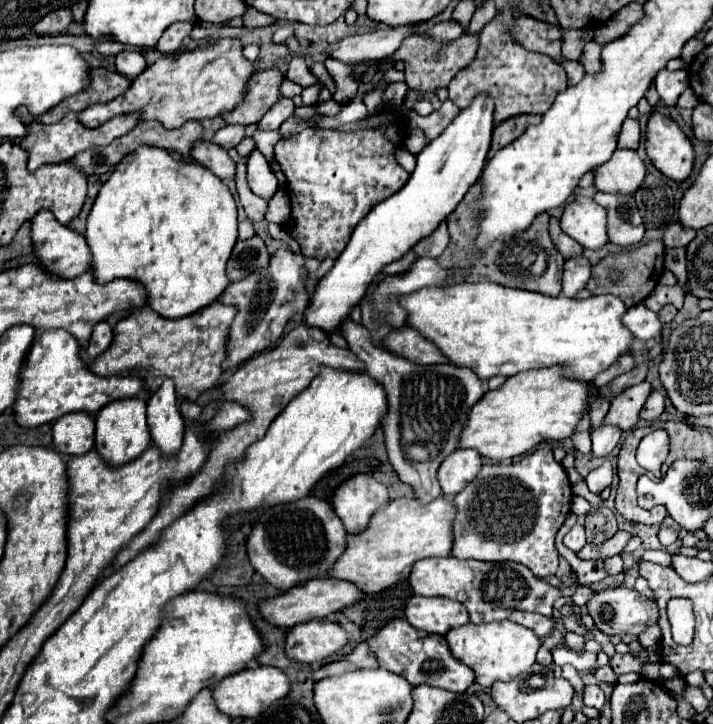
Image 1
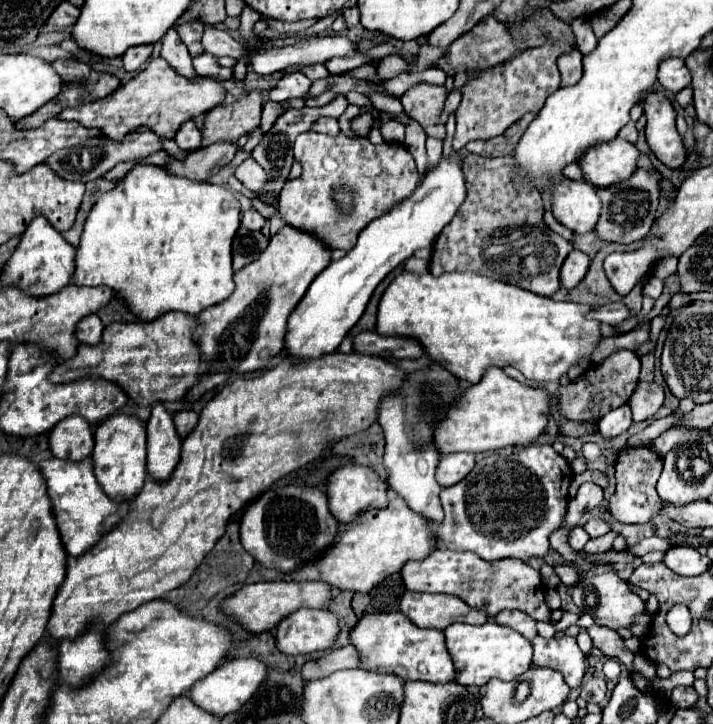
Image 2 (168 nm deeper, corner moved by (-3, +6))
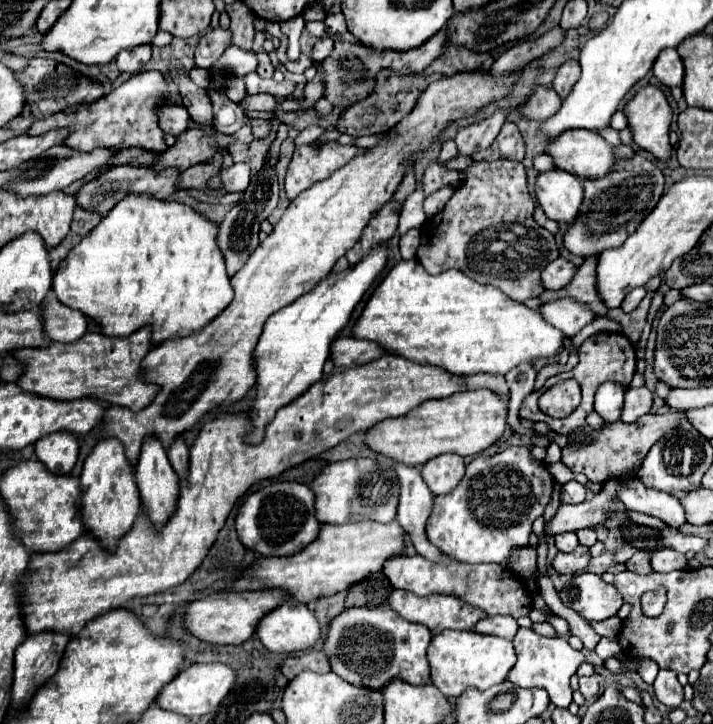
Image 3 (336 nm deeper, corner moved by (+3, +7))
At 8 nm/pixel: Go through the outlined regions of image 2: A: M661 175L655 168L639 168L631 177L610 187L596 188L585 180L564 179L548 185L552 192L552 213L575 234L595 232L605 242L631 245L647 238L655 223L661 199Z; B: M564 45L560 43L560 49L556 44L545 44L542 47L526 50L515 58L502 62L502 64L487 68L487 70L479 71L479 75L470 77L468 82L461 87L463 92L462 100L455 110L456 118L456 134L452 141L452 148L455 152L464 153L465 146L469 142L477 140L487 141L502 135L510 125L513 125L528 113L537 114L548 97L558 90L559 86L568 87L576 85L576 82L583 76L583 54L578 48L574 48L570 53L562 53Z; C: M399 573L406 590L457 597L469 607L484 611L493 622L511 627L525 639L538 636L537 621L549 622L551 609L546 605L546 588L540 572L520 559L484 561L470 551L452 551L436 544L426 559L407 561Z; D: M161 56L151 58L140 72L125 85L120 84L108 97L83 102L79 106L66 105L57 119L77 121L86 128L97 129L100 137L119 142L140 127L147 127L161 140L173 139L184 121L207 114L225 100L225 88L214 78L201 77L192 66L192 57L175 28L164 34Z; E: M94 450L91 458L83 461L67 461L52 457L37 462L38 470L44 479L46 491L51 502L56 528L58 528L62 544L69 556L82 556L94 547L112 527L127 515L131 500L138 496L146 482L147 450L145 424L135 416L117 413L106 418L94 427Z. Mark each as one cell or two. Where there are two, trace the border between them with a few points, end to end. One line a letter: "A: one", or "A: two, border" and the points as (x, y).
A: two, border (597, 188), (595, 193), (600, 201), (600, 210), (593, 228), (594, 231)
B: two, border (560, 53), (556, 59), (556, 66), (560, 75), (561, 85)
C: two, border (492, 619), (502, 610), (517, 609), (527, 613), (536, 621)
D: two, border (161, 55), (172, 69), (185, 78), (192, 81), (198, 76)
E: two, border (91, 458), (93, 475), (101, 489), (116, 501), (130, 502)

